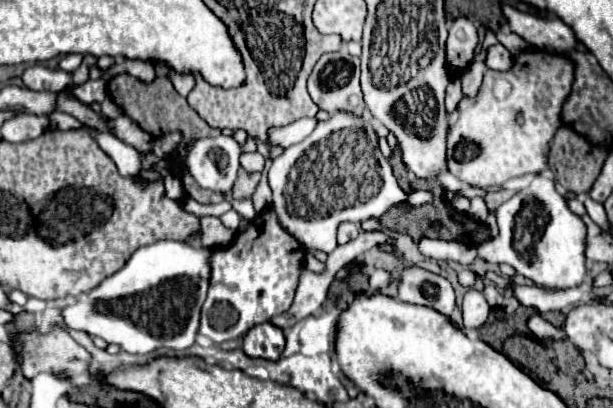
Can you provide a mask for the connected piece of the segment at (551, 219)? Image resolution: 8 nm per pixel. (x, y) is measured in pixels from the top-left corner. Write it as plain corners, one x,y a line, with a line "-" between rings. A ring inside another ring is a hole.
537,174
527,188
503,202
495,216
499,222
499,236
477,248
479,258
493,264
507,262
519,276
525,276
545,290
567,290
583,284
587,276
587,228
581,216
571,212
553,180

